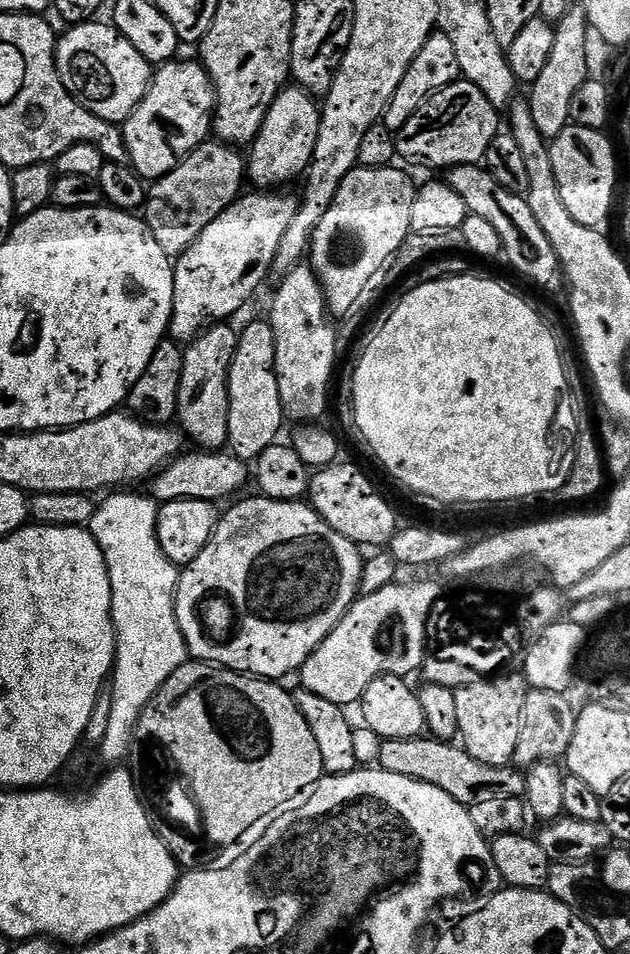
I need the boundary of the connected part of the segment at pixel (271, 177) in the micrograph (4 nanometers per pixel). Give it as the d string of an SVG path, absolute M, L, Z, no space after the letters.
M285 86L274 98L270 110L266 114L266 122L262 122L262 130L252 141L250 145L250 155L246 160L246 176L249 181L252 180L260 190L276 190L279 184L288 184L291 180L299 181L305 175L314 158L314 146L318 142L318 130L320 129L320 114L322 108L318 103L317 97L311 92L305 92L299 86Z

